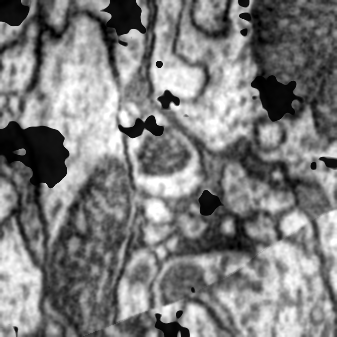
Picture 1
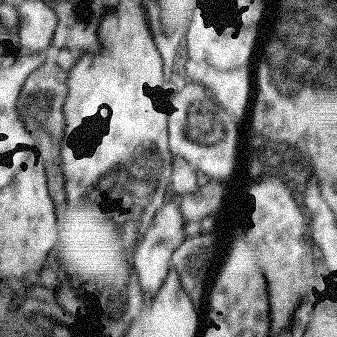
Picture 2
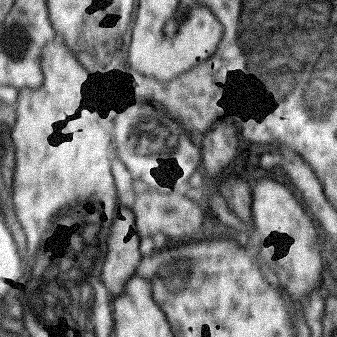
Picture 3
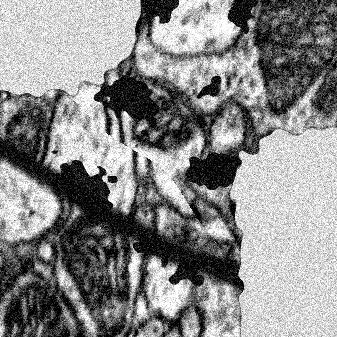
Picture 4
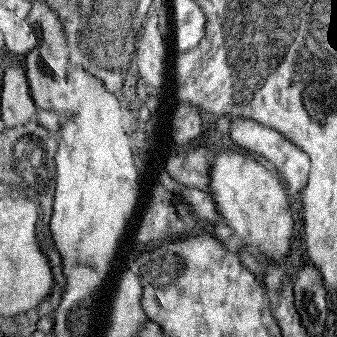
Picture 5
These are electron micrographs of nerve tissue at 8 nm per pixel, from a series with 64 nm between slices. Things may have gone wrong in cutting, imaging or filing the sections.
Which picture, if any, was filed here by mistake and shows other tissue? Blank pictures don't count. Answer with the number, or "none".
none

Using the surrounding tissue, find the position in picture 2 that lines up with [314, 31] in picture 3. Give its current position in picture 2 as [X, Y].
[329, 25]

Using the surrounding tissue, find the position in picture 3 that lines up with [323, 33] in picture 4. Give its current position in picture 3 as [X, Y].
[303, 32]

